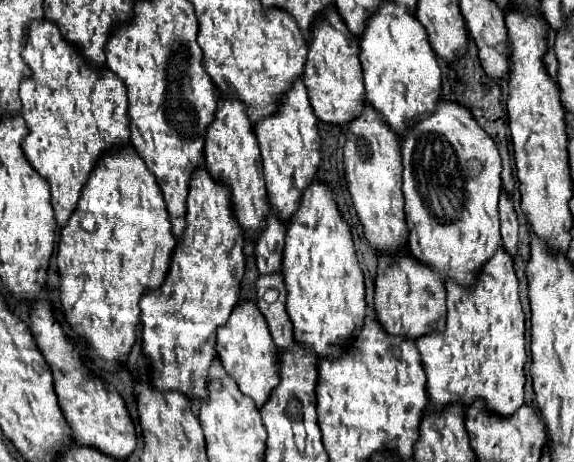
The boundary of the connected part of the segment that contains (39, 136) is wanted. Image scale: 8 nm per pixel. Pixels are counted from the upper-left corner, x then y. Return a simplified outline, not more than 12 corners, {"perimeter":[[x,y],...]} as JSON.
{"perimeter":[[29,26],[21,150],[63,228],[129,144],[125,84]]}

